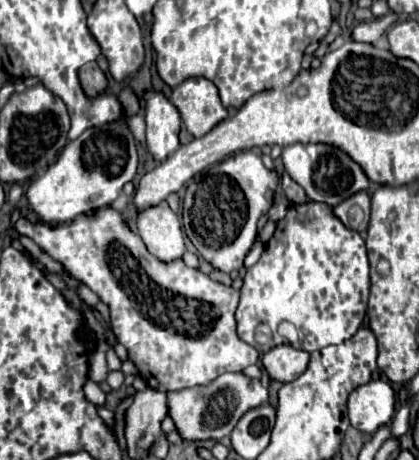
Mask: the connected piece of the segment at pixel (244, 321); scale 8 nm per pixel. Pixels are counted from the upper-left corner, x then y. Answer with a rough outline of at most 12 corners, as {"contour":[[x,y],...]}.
{"contour":[[291,204],[247,268],[237,334],[301,350],[365,320],[365,240],[327,204]]}

